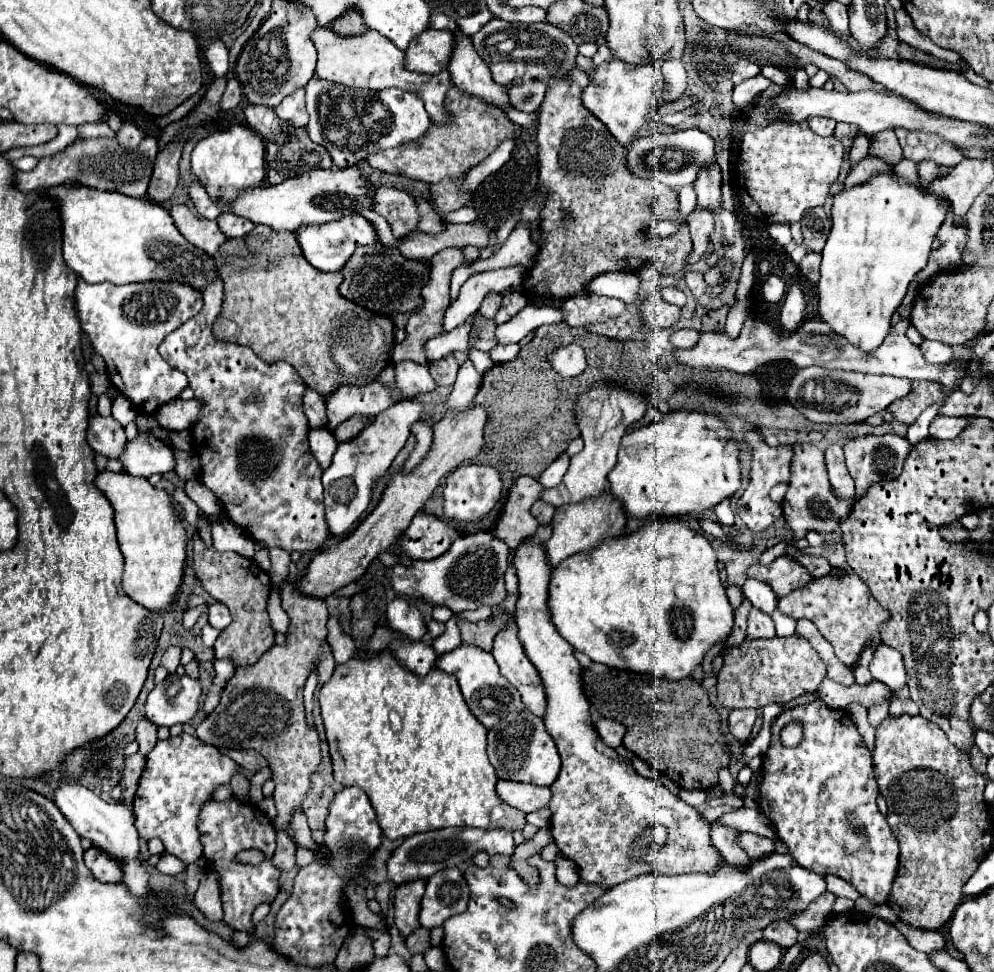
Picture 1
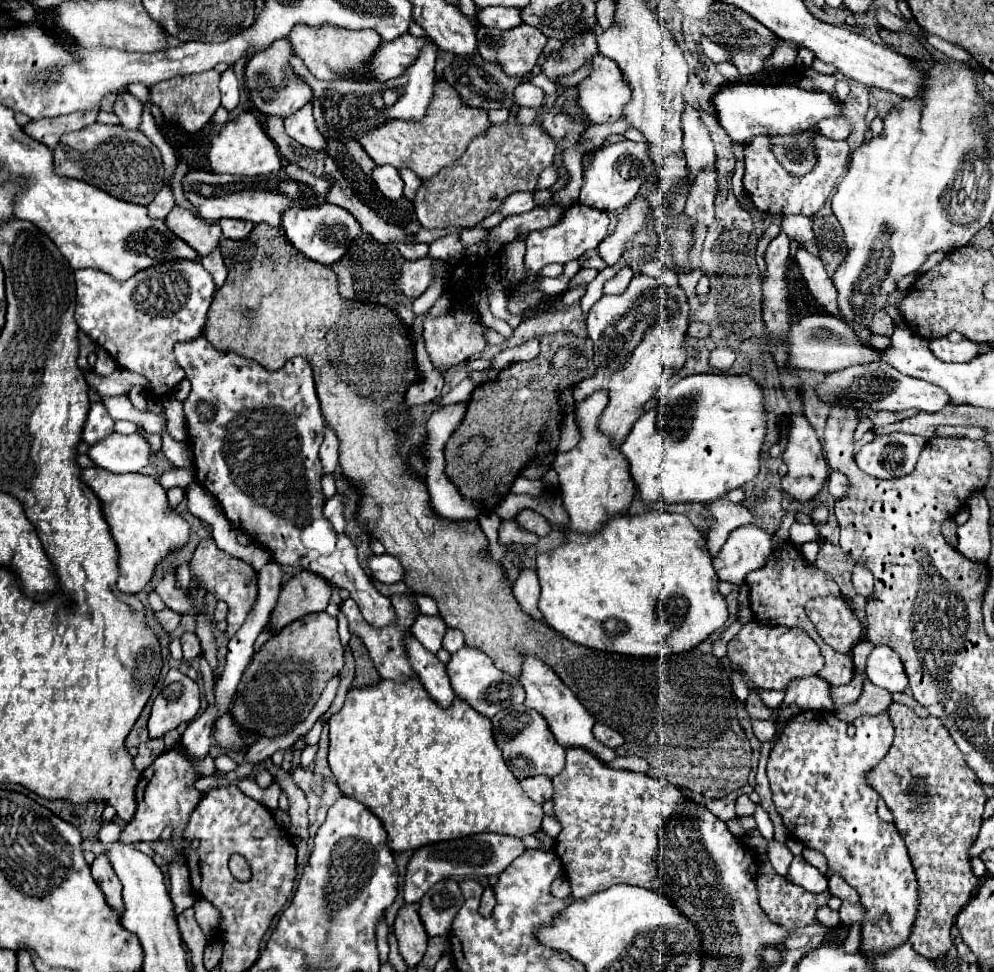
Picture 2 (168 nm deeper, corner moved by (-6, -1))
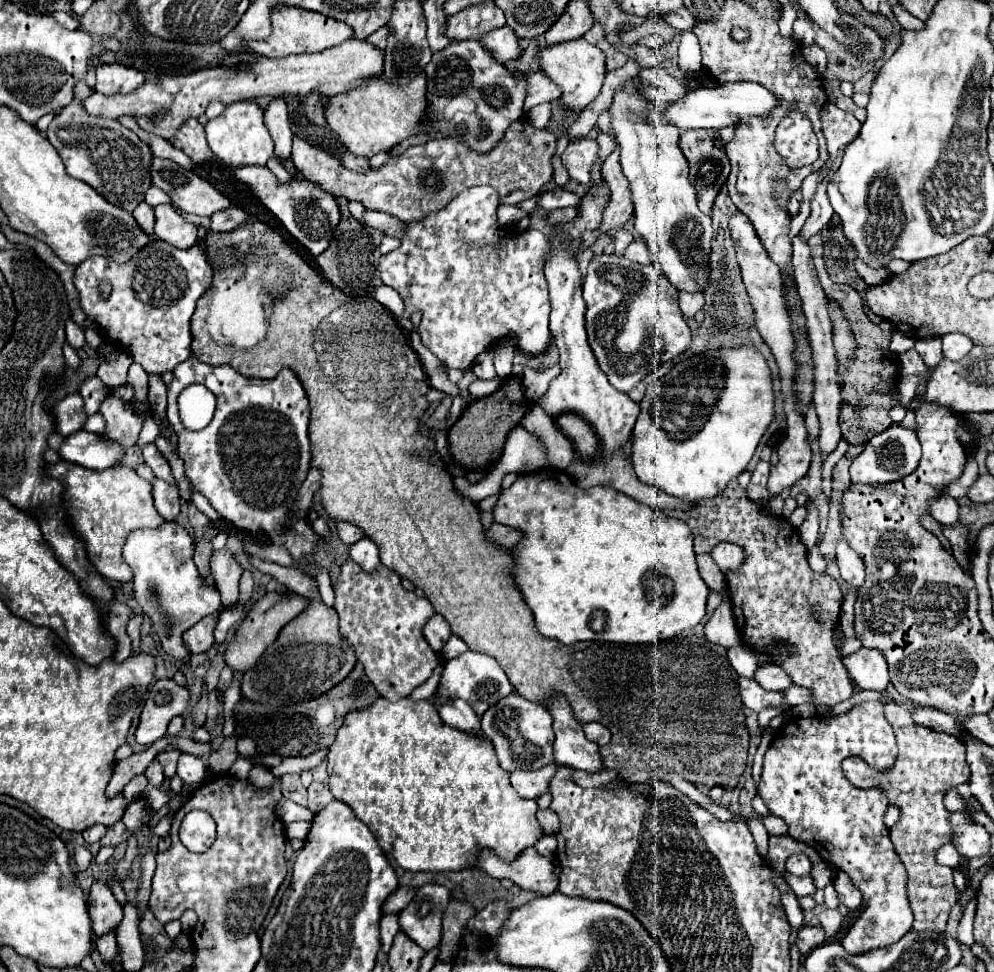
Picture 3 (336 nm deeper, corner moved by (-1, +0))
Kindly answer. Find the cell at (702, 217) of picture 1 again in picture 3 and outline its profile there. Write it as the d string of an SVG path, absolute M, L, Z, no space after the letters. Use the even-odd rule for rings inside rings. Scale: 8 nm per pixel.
M689 129L681 131L679 147L689 161L689 173L697 191L697 203L703 213L713 209L715 197L729 175L729 159L717 145L715 131Z

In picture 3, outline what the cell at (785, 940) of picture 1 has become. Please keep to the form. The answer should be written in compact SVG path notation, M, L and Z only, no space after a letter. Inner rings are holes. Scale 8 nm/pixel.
M805 925L797 935L797 947L799 947L801 955L807 955L809 951L813 951L815 947L819 947L823 943L825 943L825 931L819 925L817 927Z

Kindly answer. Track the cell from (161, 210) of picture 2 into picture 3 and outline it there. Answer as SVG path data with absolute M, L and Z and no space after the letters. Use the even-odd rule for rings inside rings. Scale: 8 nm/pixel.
M147 203L137 205L137 209L135 209L131 215L135 217L137 225L143 229L145 235L153 235L153 225L155 225L155 221L153 221L153 207L151 207L151 205L147 205Z

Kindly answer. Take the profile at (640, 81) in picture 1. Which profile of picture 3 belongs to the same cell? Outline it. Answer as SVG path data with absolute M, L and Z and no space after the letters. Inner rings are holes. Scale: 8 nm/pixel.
M583 37L573 41L563 41L557 45L541 43L537 57L539 57L539 67L545 71L545 75L561 87L563 91L561 101L565 101L569 109L581 111L599 95L605 79L605 55L601 49L587 43Z

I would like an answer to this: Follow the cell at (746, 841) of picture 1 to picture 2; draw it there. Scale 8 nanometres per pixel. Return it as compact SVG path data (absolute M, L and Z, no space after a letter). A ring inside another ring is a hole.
M770 840L770 842L768 842L768 860L770 860L772 868L774 868L778 874L786 876L786 870L788 870L788 866L790 866L792 858L794 858L792 852L790 852L784 844L780 844L778 840Z

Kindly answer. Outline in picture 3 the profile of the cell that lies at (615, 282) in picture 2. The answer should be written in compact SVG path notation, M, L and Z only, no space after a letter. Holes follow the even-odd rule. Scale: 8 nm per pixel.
M619 229L613 237L615 237L615 253L617 253L617 255L623 255L623 251L625 251L625 247L627 247L627 243L629 243L629 241L633 241L631 233L629 233L627 229Z

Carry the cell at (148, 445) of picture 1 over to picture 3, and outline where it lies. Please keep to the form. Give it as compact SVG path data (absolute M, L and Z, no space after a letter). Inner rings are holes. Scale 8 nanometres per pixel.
M83 429L65 437L57 453L61 459L69 463L77 463L81 467L95 469L95 471L109 469L121 463L123 457L121 445L109 445L109 441L101 441L101 435Z

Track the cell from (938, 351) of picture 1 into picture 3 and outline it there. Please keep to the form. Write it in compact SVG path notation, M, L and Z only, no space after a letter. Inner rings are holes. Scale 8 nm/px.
M947 333L941 339L943 339L943 355L953 361L963 359L973 347L971 339L965 333Z

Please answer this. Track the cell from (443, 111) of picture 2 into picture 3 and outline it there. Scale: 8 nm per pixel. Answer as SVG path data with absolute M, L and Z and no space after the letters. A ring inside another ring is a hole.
M419 73L409 85L391 85L379 75L369 79L367 85L361 85L349 93L329 97L325 105L325 119L351 153L371 157L379 151L393 149L407 137L419 135L423 129L421 117L425 117L425 105L423 73Z

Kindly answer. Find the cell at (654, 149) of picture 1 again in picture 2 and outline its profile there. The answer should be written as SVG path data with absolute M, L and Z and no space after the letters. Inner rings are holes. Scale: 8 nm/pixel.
M622 140L616 144L606 144L594 156L590 168L584 170L584 184L580 190L580 202L586 206L594 206L606 212L614 212L624 208L638 192L638 188L646 182L646 178L654 176L656 166L650 158L650 144L646 142L630 142Z

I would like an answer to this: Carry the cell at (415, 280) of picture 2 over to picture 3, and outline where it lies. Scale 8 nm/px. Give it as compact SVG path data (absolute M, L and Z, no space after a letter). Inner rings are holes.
M471 187L465 189L459 197L455 197L447 207L425 215L421 221L413 221L405 225L405 233L401 235L401 245L397 249L393 249L387 255L381 255L379 259L379 277L383 281L383 285L393 287L405 305L405 311L399 319L407 319L409 313L413 311L421 311L421 325L413 327L409 323L409 333L419 333L421 343L449 369L467 369L473 365L475 357L479 353L483 353L485 349L491 349L495 343L499 343L501 339L513 339L515 345L519 347L519 351L523 351L525 355L543 355L549 345L551 345L551 333L549 333L549 293L547 293L547 285L545 285L545 275L543 275L543 255L547 255L549 249L549 239L537 231L537 229L527 229L527 231L517 231L515 227L499 227L497 225L497 207L499 207L499 193L493 187Z

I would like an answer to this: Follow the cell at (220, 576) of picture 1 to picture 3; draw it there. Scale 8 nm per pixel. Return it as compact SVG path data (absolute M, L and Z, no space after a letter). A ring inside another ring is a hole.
M229 549L213 551L211 555L211 573L215 579L215 587L221 593L221 601L225 607L231 607L239 597L239 579L241 579L241 565L235 561Z

